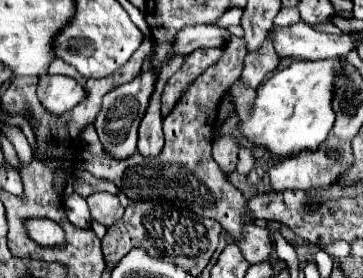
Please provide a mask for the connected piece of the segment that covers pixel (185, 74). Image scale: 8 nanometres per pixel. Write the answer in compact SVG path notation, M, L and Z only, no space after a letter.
M199 48L195 52L191 52L185 58L183 68L167 82L165 90L163 90L163 104L161 104L161 114L167 116L175 104L179 102L179 98L183 96L183 92L211 66L215 64L221 56L223 56L223 48Z

